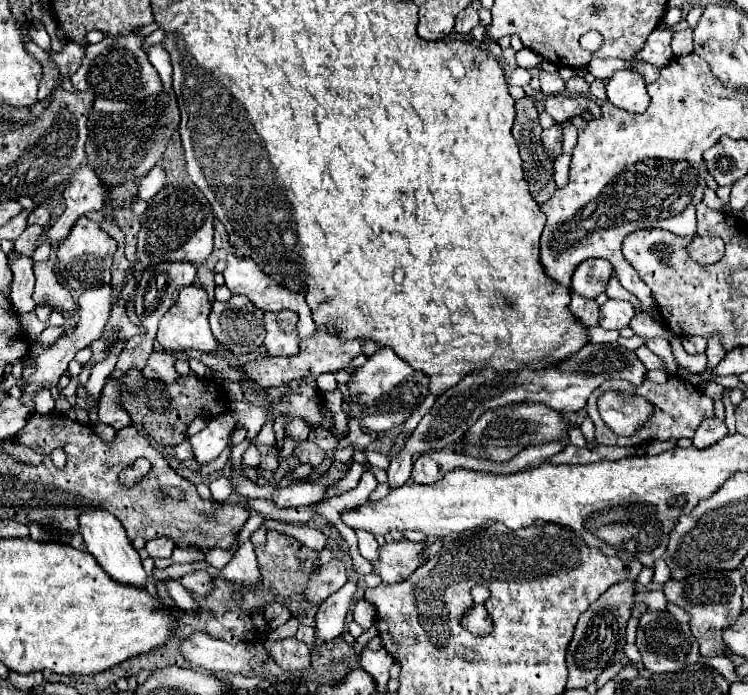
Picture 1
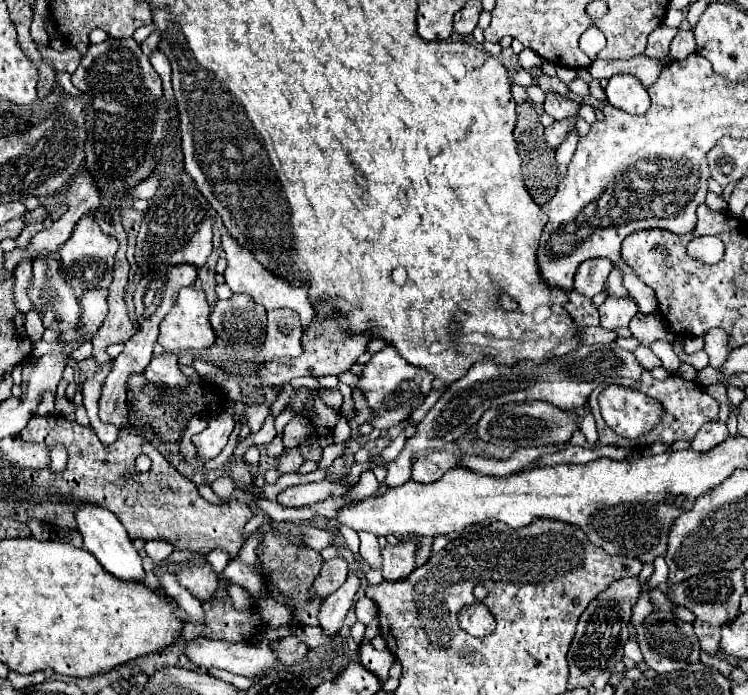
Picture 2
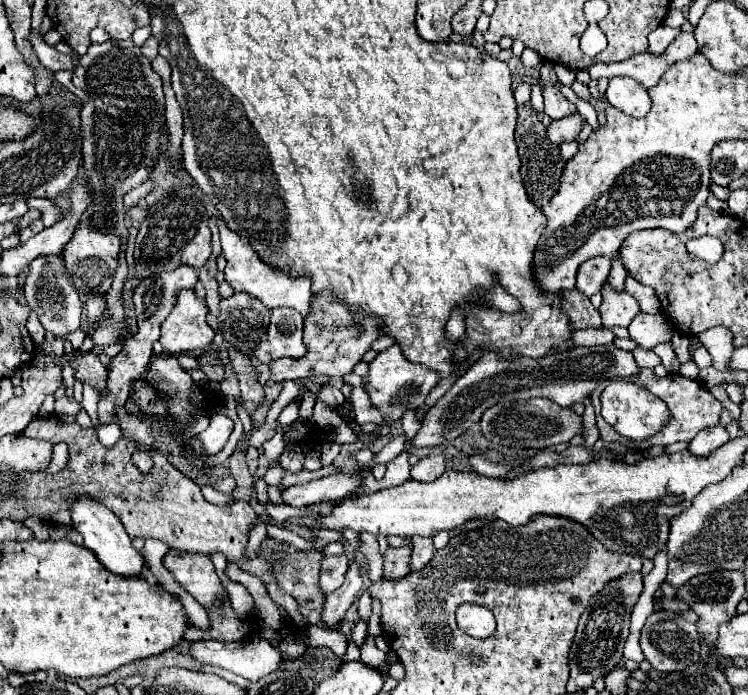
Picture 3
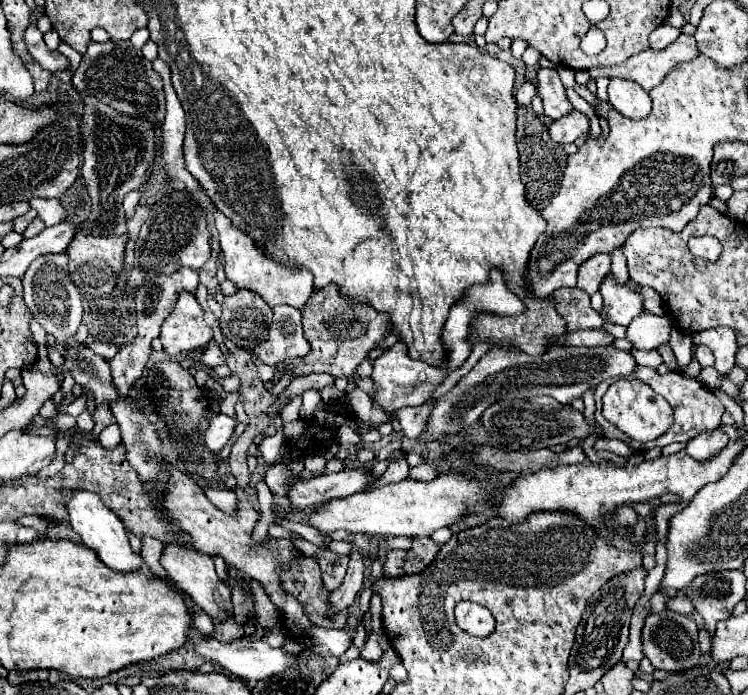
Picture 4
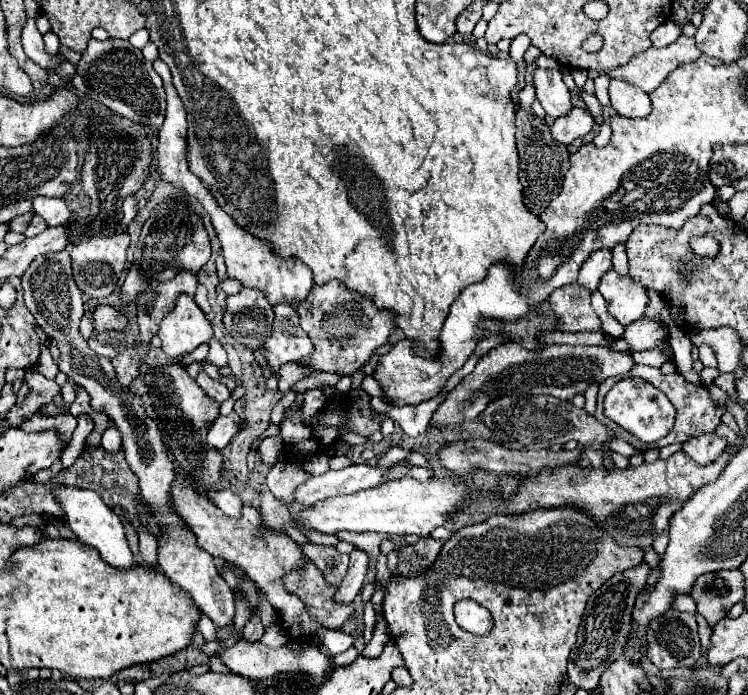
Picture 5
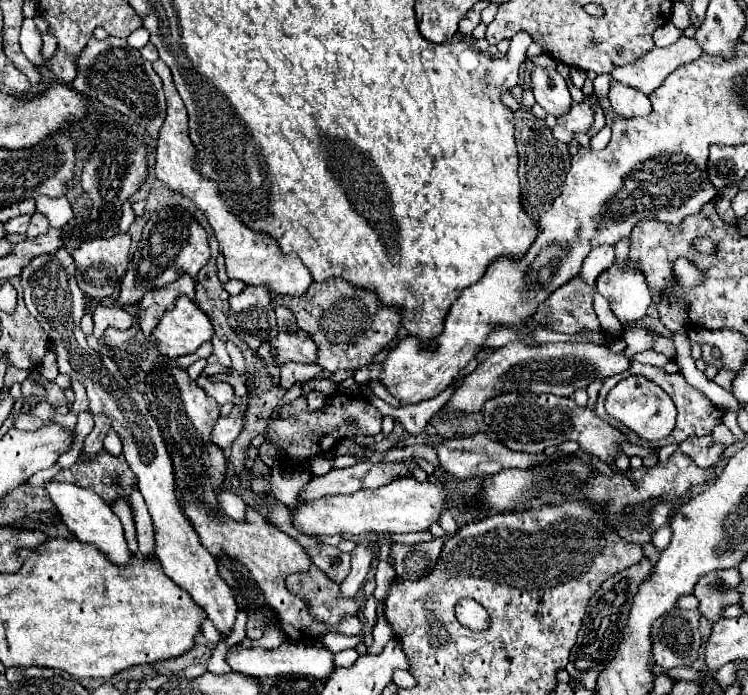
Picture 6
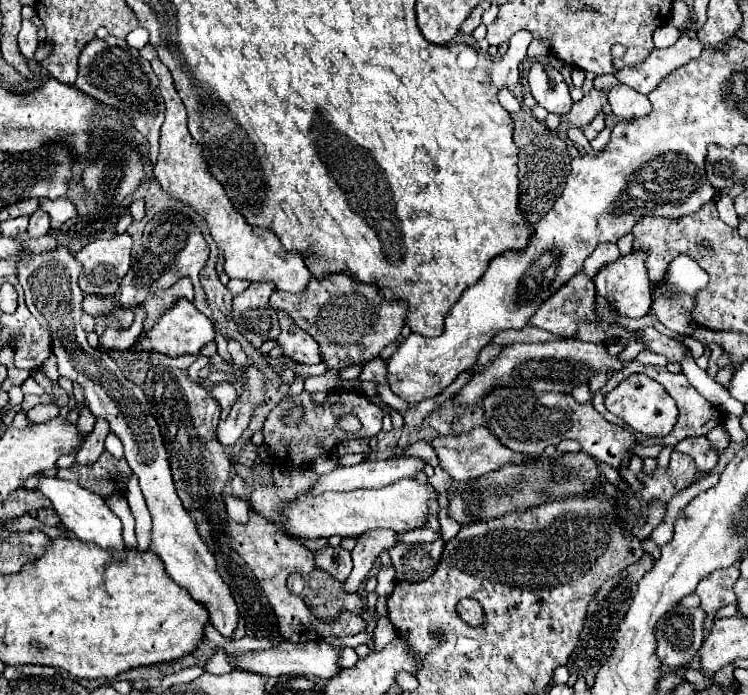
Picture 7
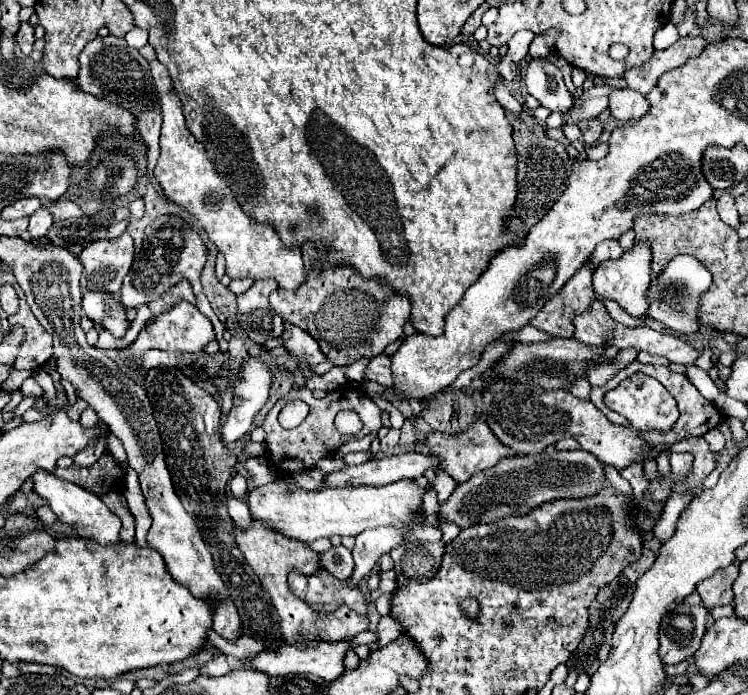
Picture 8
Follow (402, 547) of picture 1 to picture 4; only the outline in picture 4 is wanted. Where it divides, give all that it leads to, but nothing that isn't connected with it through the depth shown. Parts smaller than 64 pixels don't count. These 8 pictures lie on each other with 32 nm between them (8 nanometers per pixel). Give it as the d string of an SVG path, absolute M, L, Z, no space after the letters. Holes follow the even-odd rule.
M388 550L386 562L384 562L384 576L386 578L400 578L404 576L404 560L406 560L406 550Z

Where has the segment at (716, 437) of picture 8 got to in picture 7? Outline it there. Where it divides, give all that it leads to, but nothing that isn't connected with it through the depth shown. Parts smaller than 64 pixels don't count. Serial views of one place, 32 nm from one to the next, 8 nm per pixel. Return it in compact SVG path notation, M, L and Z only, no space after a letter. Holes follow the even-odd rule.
M723 425L716 426L706 435L706 437L710 441L711 446L716 448L718 451L728 447L731 442L730 435Z

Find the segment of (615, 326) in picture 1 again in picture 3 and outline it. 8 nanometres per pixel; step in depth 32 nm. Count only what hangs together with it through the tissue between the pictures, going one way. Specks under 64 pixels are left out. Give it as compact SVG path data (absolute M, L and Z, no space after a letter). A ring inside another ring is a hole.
M608 284L602 288L604 302L600 306L600 316L602 316L602 326L612 328L612 326L628 326L632 318L640 312L640 306L634 296L628 292L614 292Z

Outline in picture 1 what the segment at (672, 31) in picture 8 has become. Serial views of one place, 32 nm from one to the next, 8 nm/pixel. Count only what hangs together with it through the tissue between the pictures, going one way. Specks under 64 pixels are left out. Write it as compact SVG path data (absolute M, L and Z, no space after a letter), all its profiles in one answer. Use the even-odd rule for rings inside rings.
M668 28L664 30L654 30L644 48L638 50L632 60L638 62L652 62L656 68L664 68L668 66L668 62L672 60L672 48L670 48L670 40L672 40L672 32Z

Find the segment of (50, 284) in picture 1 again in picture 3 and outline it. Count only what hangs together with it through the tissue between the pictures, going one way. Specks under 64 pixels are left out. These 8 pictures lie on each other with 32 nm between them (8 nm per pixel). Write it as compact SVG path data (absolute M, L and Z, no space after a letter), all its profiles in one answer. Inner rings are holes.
M40 256L40 258L36 258L30 266L30 274L26 278L24 292L26 292L26 300L28 300L30 308L38 314L44 330L52 332L56 338L62 338L64 334L80 328L82 302L78 298L78 292L72 288L68 274L64 272L62 256Z

